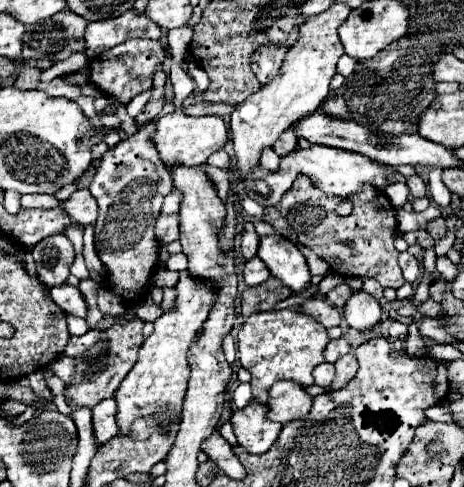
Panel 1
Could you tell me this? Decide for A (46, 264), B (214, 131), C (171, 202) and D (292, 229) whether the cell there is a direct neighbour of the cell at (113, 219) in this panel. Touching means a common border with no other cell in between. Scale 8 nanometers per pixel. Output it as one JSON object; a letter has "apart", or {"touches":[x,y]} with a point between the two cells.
{"A":"apart","B":{"touches":[156,149]},"C":{"touches":[163,201]},"D":"apart"}

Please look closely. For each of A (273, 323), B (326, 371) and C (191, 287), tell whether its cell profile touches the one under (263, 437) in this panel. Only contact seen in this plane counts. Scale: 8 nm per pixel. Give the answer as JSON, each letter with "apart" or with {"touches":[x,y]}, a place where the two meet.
{"A":{"touches":[258,401]},"B":"apart","C":"apart"}

